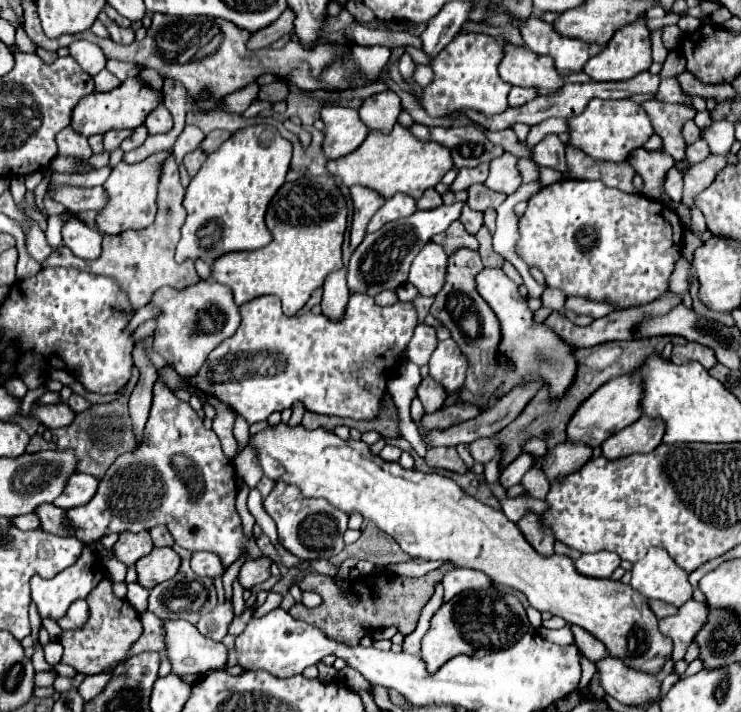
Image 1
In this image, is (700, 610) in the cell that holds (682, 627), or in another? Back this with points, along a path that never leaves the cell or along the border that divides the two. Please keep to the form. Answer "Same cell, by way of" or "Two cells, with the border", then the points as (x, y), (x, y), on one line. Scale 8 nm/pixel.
Same cell, by way of (686, 617)

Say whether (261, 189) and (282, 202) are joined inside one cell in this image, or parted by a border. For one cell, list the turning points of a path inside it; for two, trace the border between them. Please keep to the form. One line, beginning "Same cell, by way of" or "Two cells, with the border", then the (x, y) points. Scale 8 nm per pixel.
Two cells, with the border (219, 257), (228, 252), (257, 250), (267, 246), (272, 241), (270, 231), (265, 223), (265, 215), (268, 204), (270, 204), (276, 192), (285, 182)

